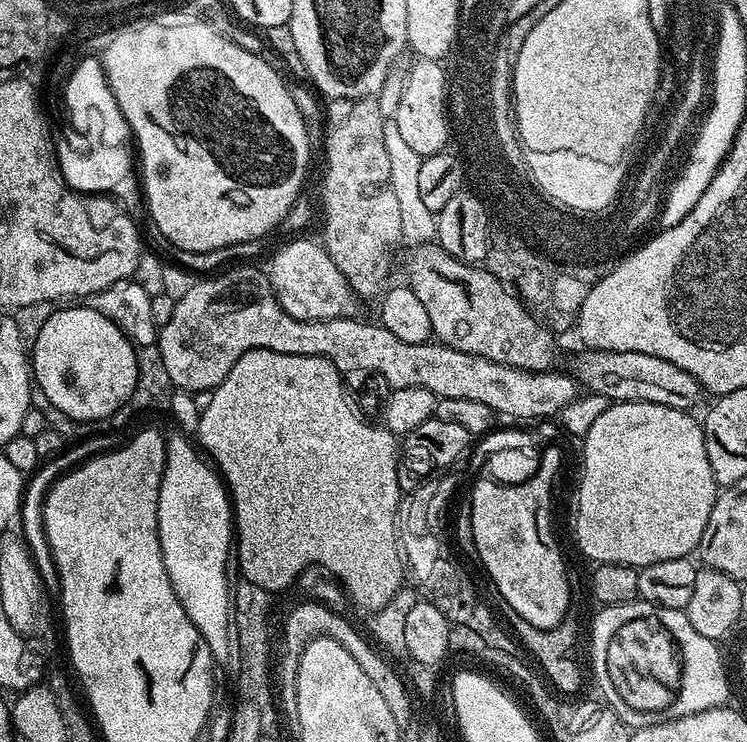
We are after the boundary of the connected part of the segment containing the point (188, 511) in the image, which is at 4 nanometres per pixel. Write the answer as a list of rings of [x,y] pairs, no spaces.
[[[176,432],[164,441],[164,476],[160,479],[156,529],[160,535],[166,574],[190,622],[194,622],[198,634],[202,634],[206,646],[211,650],[213,661],[220,665],[234,656],[234,632],[230,627],[230,616],[228,620],[228,556],[230,560],[234,548],[234,517],[223,479],[209,467],[197,445],[189,440],[182,433]]]

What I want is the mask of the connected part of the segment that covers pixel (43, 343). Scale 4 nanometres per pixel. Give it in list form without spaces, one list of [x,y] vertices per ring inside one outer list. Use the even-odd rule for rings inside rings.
[[[85,306],[64,308],[61,312],[59,309],[53,311],[52,317],[44,323],[38,338],[31,345],[30,372],[34,377],[34,384],[41,388],[54,406],[70,418],[81,422],[107,421],[119,407],[131,401],[138,378],[136,348],[110,318]]]

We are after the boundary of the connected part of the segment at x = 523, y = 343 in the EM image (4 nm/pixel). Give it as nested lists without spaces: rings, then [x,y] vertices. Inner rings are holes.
[[[424,242],[413,248],[416,249],[408,260],[406,284],[422,301],[422,307],[430,318],[432,336],[439,343],[499,364],[525,368],[528,372],[547,372],[557,367],[556,340],[551,336],[553,333],[524,307],[523,300],[509,285],[503,284],[498,278],[486,275],[487,267],[454,258],[445,248],[441,248],[439,243]]]

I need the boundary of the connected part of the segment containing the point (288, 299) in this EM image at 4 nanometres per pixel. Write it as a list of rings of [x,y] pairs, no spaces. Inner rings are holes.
[[[298,238],[286,243],[273,256],[266,275],[276,300],[296,321],[355,319],[361,315],[359,297],[319,241]]]

